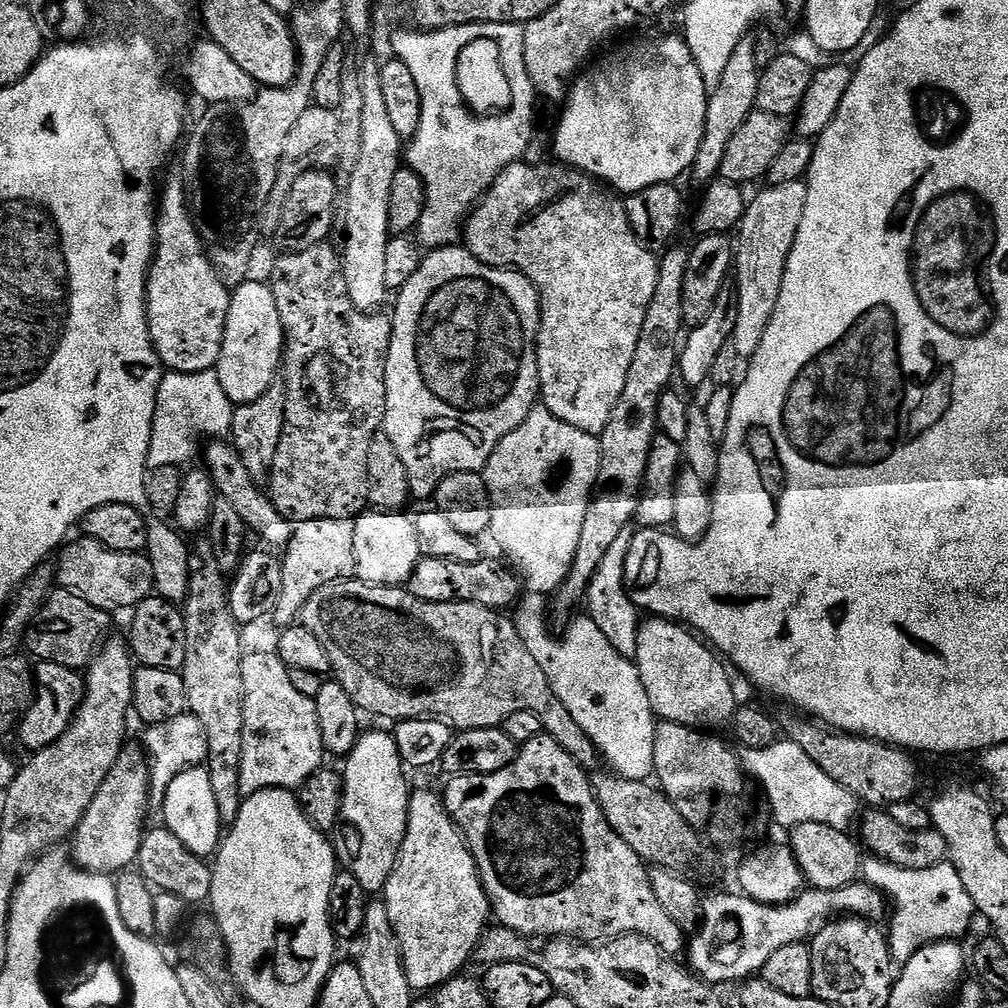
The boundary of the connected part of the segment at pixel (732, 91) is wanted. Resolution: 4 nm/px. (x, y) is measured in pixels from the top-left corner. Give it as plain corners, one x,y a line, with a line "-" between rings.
745,34
742,42
734,46
734,54
730,54
730,62
726,62
726,70
722,70
722,78
711,89
702,146
690,169
690,177
692,176
694,183
707,186
719,177
722,154
726,152
730,138
734,138
738,126
742,126
742,122
746,122
746,118
756,108
756,87
759,84
761,71
762,69
754,64
753,37

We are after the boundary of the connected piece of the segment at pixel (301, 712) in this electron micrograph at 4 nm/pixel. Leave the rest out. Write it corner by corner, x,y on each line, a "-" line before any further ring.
275,651
252,652
240,661
244,687
244,729
240,794
247,798
267,788
299,789
325,763
315,702
290,683
289,668

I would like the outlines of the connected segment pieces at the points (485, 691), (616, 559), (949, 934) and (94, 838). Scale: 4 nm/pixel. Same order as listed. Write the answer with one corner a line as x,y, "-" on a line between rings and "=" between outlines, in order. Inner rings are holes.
353,578
319,588
306,602
302,613
302,623
306,630
310,630
310,634
318,637
318,642
322,642
326,654
330,654
334,680
341,684
342,689
346,690
361,713
369,712
372,716
381,716
384,720
392,720
391,722
437,720
447,728
469,732
483,728
498,728
503,725
504,720
510,714
529,712
538,717
541,729
550,738
554,738
554,742
558,742
558,746
562,746
562,750
566,750
566,754
570,754
570,758
574,758
574,762
578,762
581,768
593,770
592,768
601,767
602,757
600,753
596,751
596,747
592,745
590,738
586,738
582,728
574,722
574,718
570,718
570,710
566,710
566,706
562,706
562,702
558,702
554,690
550,690
550,682
546,678
546,674
542,674
542,666
538,666
538,662
534,662
534,654
530,654
530,650
526,650
515,623
509,617
507,620
504,616
507,615
501,614
497,609
487,608
481,604
462,602
461,600
431,604
425,600
414,598
411,591
405,590
403,587
376,587
373,584
364,584
362,581
=
627,528
613,541
595,571
585,596
587,615
605,635
610,646
621,656
631,660
635,659
637,654
637,630
640,625
639,611
632,603
631,596
624,590
626,555
629,554
633,535
633,531
=
868,856
861,863
861,875
865,883
874,885
894,904
890,914
888,947
895,963
906,963
924,946
941,941
961,939
970,928
976,911
973,899
967,893
958,872
950,862
930,867
929,870
906,870
897,864
=
129,743
118,754
110,774
106,774
106,782
98,786
94,802
90,802
80,825
70,837
70,856
76,867
97,872
99,876
112,876
131,869
146,831
144,815
148,812
148,804
148,757
139,743

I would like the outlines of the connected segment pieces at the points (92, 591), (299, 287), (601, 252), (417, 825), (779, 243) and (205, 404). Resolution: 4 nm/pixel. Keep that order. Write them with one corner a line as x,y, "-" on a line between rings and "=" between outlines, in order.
73,539
67,546
61,547
54,560
56,584
63,591
82,598
90,607
101,608
109,614
115,614
119,608
135,609
137,604
153,595
151,563
146,555
138,552
115,552
99,544
97,540
79,539
=
331,243
315,244
301,252
289,252
281,255
280,261
272,268
270,287
274,294
274,302
278,306
278,318
282,322
284,331
284,354
282,357
282,383
286,398
286,414
284,415
284,429
278,450
274,454
272,470
267,477
267,495
277,508
278,514
293,522
302,520
350,520
360,516
369,507
368,502
368,471
366,462
370,454
370,442
381,431
384,422
384,403
386,402
386,358
388,347
392,341
392,321
387,315
360,312
348,297
344,285
344,270
342,256
339,251
331,248
=
517,162
508,164
498,174
498,178
488,185
487,192
480,197
480,203
468,213
462,228
462,244
468,253
478,258
491,268
506,268
520,272
536,288
540,295
538,311
540,311
540,333
535,333
536,365
540,379
539,399
543,407
554,414
563,424
577,428
591,436
599,437
601,430
610,422
610,414
614,414
614,406
618,406
618,398
622,398
622,390
626,387
626,374
630,374
630,362
634,362
634,350
638,350
638,334
642,334
642,322
646,322
646,310
650,310
650,302
654,299
654,286
658,286
657,257
641,244
628,224
624,215
623,203
603,183
583,172
575,171
559,162
552,164
524,164
=
413,791
408,797
408,832
404,836
404,841
400,847
400,859
397,860
394,870
390,874
390,878
386,882
382,899
388,917
394,928
394,934
398,938
398,946
400,947
400,957
404,959
404,969
406,970
406,978
410,982
413,993
424,994
427,988
431,990
439,989
441,984
447,984
457,974
463,973
464,963
473,959
473,952
479,946
480,937
486,931
490,924
490,905
488,896
484,893
484,884
480,880
480,872
476,868
476,859
472,857
472,852
468,849
467,842
464,841
464,835
457,828
456,823
448,817
448,811
444,805
441,793
436,792
416,792
=
803,179
791,180
785,184
772,184
765,192
747,201
738,229
740,244
738,240
734,248
736,325
730,341
741,358
751,358
756,353
766,326
778,306
782,278
800,229
807,193
808,186
=
165,371
156,396
156,409
150,430
150,450
148,451
148,468
181,467
201,447
200,436
224,438
232,430
234,405
222,390
215,371
207,372
173,372

